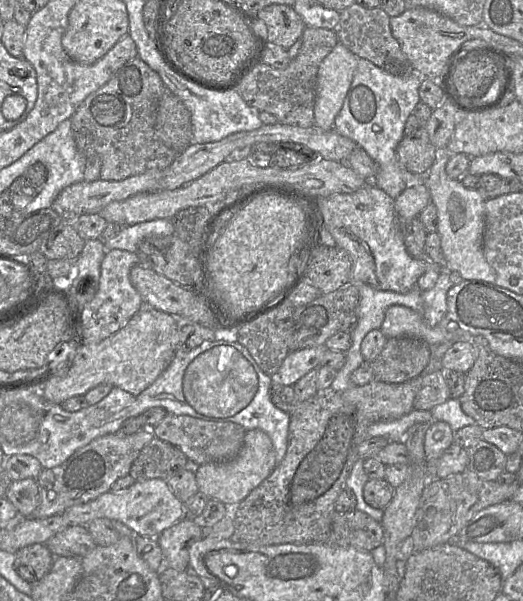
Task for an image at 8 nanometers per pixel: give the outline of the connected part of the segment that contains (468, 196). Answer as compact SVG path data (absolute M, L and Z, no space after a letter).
M446 149L437 150L436 158L424 176L431 202L437 208L437 232L445 259L445 270L455 271L463 280L481 280L495 283L496 272L488 264L483 253L485 228L485 198L478 189L468 189L461 180L451 179L446 172L446 164L454 153Z

